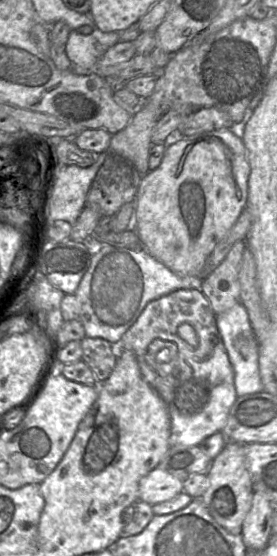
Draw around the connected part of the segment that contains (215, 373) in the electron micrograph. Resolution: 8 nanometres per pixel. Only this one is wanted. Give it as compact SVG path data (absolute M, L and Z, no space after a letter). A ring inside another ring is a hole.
M179 289L149 302L119 343L112 344L116 358L121 357L124 350L135 353L142 377L167 405L171 418L170 447L199 445L212 434L222 432L238 396L234 386L234 370L217 328L216 314L200 289ZM183 323L195 329L197 347L191 347L179 337L177 329ZM155 339L170 341L177 346L177 366L166 376L160 376L145 361L148 346Z

